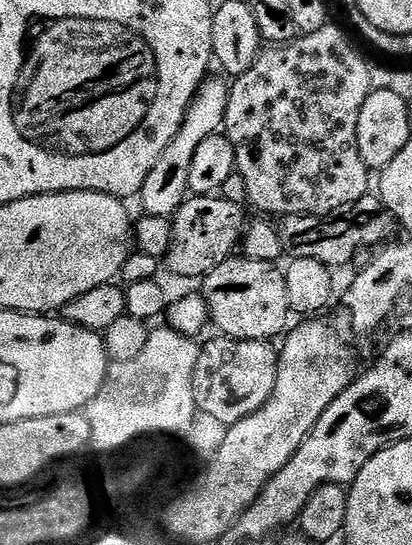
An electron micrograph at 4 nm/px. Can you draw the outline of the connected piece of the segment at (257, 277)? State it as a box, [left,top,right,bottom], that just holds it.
[202,258,289,342]

